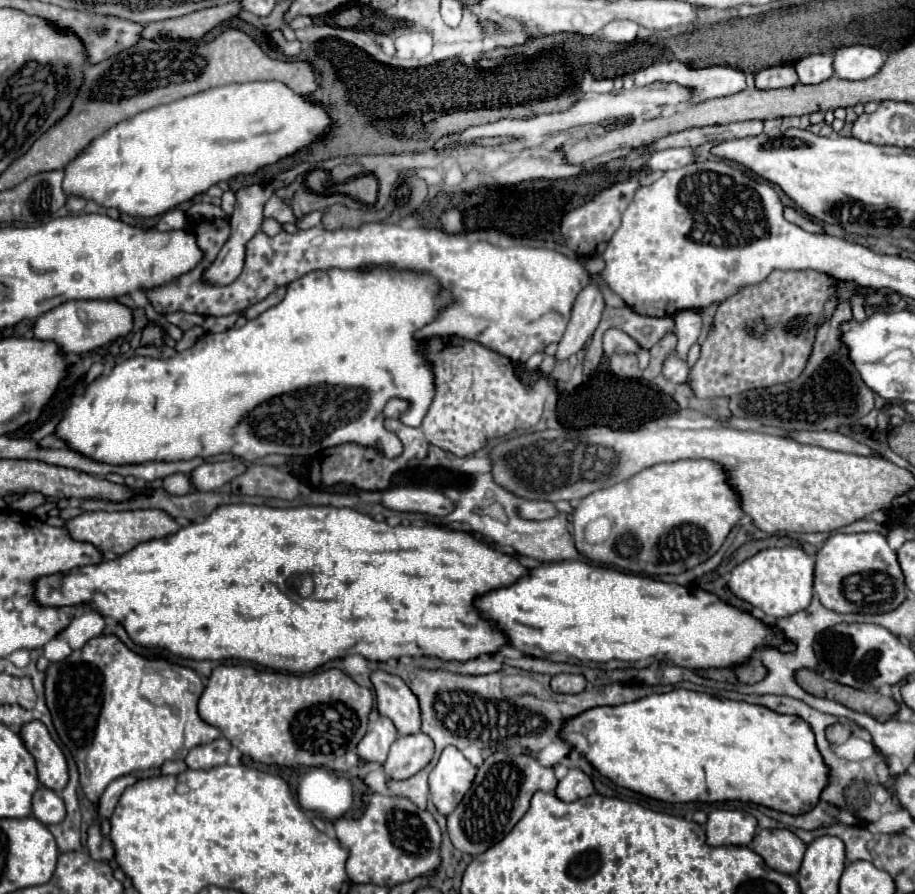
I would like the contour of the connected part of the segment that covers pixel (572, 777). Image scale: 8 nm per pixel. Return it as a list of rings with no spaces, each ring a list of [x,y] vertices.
[[[578,768],[568,770],[568,774],[558,782],[558,788],[556,788],[556,796],[562,802],[574,802],[580,798],[588,798],[590,794],[594,794],[592,780]]]

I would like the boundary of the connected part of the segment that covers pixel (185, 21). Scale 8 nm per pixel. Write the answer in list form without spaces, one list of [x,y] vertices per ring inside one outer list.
[[[228,2],[222,6],[212,6],[206,10],[198,10],[194,14],[186,14],[180,18],[170,18],[162,22],[150,22],[142,30],[142,38],[154,40],[154,38],[184,38],[184,40],[198,40],[224,20],[236,16],[242,8],[238,2]]]

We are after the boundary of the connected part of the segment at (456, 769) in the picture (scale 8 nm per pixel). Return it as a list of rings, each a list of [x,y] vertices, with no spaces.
[[[448,746],[440,754],[440,760],[428,778],[430,796],[438,812],[448,816],[450,810],[458,806],[458,802],[470,788],[474,774],[476,774],[476,768],[464,758],[464,754],[458,748]]]

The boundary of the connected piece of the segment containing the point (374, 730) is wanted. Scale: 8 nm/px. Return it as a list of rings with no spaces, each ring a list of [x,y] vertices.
[[[380,716],[378,720],[368,724],[366,736],[356,746],[356,754],[362,762],[378,762],[382,764],[386,760],[386,754],[392,746],[392,742],[398,738],[398,732],[390,718]]]

